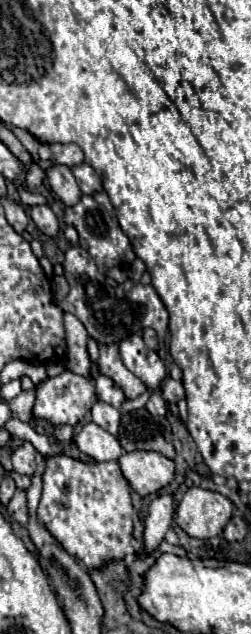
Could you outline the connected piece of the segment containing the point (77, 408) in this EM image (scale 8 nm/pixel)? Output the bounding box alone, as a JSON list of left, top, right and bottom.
[32,370,96,424]

